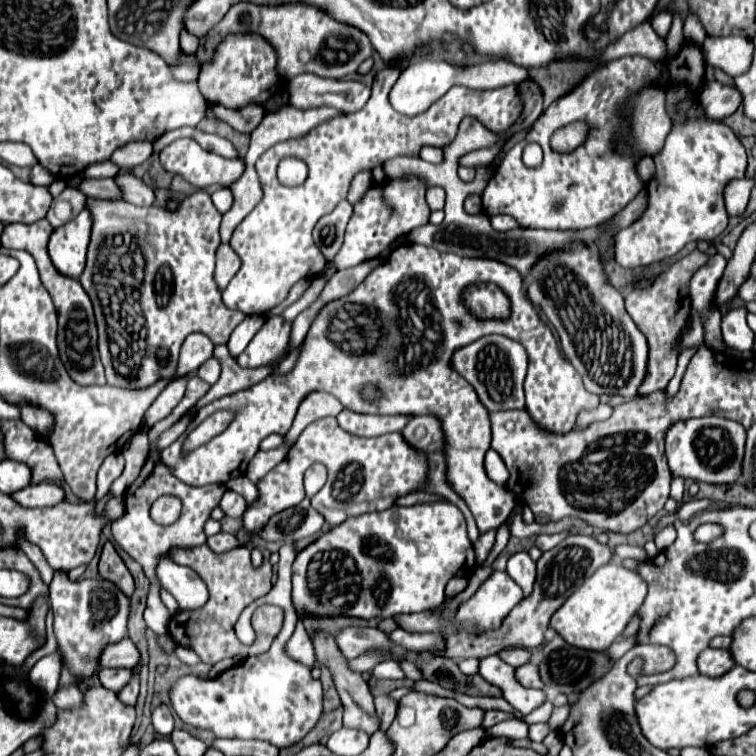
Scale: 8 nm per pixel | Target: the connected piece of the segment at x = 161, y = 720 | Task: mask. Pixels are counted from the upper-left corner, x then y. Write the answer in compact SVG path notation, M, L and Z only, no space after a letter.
M158 706L152 712L152 726L160 736L170 736L170 732L174 730L174 720L168 706Z

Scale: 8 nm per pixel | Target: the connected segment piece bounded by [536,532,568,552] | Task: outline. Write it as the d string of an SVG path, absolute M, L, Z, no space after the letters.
M560 532L560 534L540 534L536 538L536 548L540 548L542 552L546 552L546 550L554 548L558 542L562 542L566 536L568 536L566 532Z

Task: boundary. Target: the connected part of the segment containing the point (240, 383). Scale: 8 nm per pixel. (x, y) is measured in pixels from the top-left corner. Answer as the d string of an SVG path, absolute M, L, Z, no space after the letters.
M216 346L214 348L214 354L222 362L222 374L220 374L218 382L198 400L198 406L196 408L202 408L206 404L210 404L212 400L222 398L226 394L232 394L232 392L238 392L242 388L254 386L256 382L260 382L266 376L270 376L274 372L274 368L278 366L278 364L272 364L272 366L266 366L266 368L254 368L254 370L240 368L238 362L230 356L230 352L228 352L226 346Z

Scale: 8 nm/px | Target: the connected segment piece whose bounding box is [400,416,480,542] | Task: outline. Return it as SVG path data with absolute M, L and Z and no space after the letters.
M412 416L400 434L406 442L410 442L410 446L420 448L422 452L426 450L428 454L426 458L430 464L430 472L426 480L430 480L430 484L426 484L422 492L442 496L446 502L454 504L466 518L470 542L476 542L480 534L478 534L474 516L464 504L464 500L452 490L452 486L446 480L446 456L444 456L444 442L442 442L442 426L438 418L434 420L434 416Z

